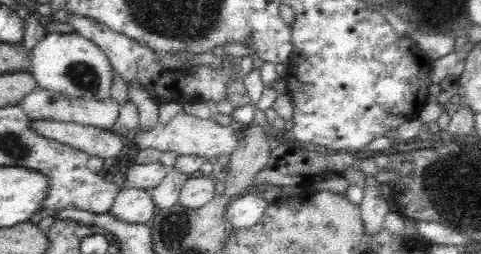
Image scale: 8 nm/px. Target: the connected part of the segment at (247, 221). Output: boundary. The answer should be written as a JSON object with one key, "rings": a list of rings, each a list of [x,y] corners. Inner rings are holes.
{"rings":[[[253,190],[252,192],[234,199],[226,211],[226,221],[229,223],[231,232],[235,231],[248,231],[252,229],[264,213],[268,204],[262,199],[259,191]]]}

